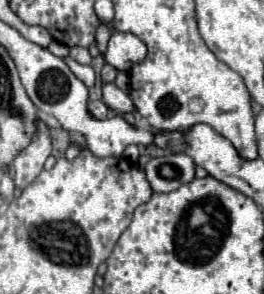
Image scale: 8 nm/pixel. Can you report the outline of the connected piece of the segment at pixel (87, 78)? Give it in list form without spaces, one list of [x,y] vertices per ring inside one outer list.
[[[66,56],[64,62],[68,64],[68,68],[70,68],[86,86],[90,86],[90,84],[94,82],[94,70],[92,70],[90,66],[82,66],[82,64],[78,64],[76,60],[72,60],[70,56]]]

